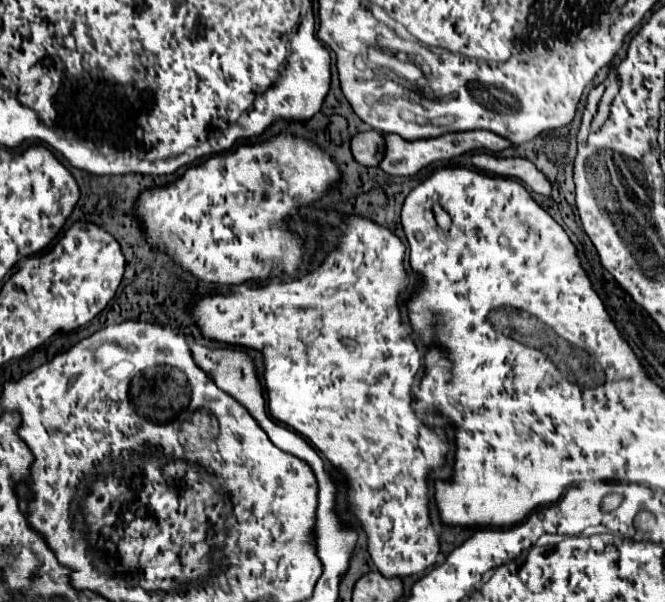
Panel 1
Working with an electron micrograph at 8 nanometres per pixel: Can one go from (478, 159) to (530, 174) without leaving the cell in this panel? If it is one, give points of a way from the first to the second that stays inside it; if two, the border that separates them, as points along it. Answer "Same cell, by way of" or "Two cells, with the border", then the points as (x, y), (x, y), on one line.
Same cell, by way of (504, 169)

